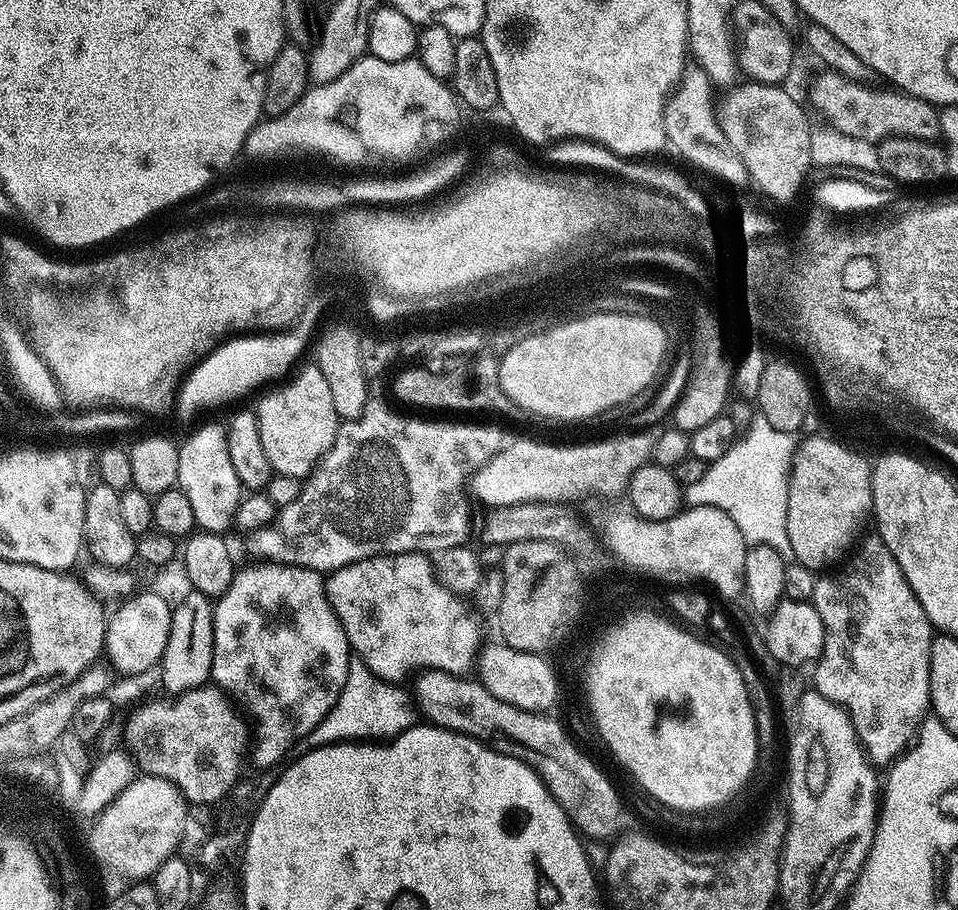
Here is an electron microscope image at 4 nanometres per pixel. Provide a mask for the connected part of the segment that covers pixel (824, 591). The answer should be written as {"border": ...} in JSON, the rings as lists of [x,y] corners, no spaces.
{"border":[[[879,535],[870,536],[855,549],[856,557],[845,568],[837,567],[821,575],[824,577],[812,588],[810,603],[818,610],[824,627],[824,649],[814,665],[814,688],[848,713],[872,763],[888,766],[915,741],[921,722],[929,715],[930,646],[934,629],[894,554],[890,554]]]}

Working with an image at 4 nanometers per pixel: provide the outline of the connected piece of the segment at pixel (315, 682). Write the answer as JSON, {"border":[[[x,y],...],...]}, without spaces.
{"border":[[[254,562],[252,564],[250,568],[246,568],[242,572],[237,571],[232,577],[230,586],[215,601],[212,610],[212,617],[214,618],[214,662],[212,663],[211,683],[225,693],[228,700],[244,716],[246,714],[252,719],[252,726],[250,722],[250,756],[252,752],[253,766],[260,768],[259,770],[272,770],[276,768],[275,764],[296,743],[299,742],[300,744],[306,740],[307,736],[326,718],[331,708],[338,702],[338,694],[342,690],[342,686],[346,686],[350,649],[346,634],[328,601],[328,595],[324,589],[326,580],[321,573],[289,564],[273,564],[271,562]]]}

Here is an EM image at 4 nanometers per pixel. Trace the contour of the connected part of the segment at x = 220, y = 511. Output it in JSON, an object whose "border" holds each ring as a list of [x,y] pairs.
{"border":[[[204,424],[196,428],[183,441],[179,441],[178,447],[178,478],[177,485],[184,491],[186,498],[190,498],[190,507],[194,509],[196,528],[206,532],[227,533],[227,528],[233,527],[236,519],[236,511],[242,499],[242,489],[238,482],[238,474],[234,474],[234,465],[230,463],[230,450],[226,450],[225,425]]]}

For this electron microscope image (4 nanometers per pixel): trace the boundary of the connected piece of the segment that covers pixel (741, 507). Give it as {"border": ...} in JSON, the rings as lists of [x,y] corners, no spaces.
{"border":[[[756,418],[736,439],[722,458],[705,467],[702,478],[694,486],[683,489],[682,496],[689,505],[714,506],[730,518],[749,545],[765,544],[773,547],[785,562],[792,560],[790,534],[786,534],[786,506],[788,505],[788,471],[792,469],[792,453],[798,440],[793,433],[774,430],[770,422]]]}

